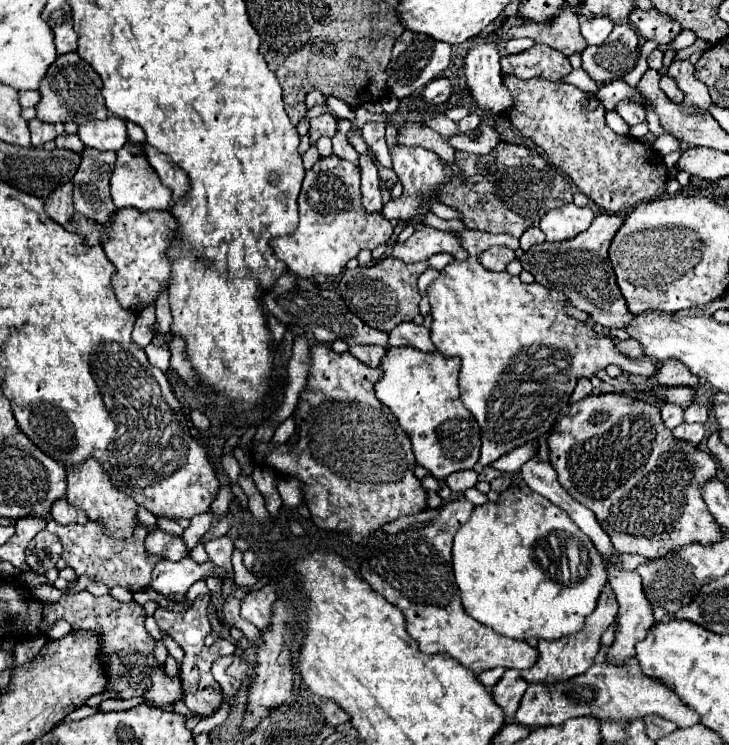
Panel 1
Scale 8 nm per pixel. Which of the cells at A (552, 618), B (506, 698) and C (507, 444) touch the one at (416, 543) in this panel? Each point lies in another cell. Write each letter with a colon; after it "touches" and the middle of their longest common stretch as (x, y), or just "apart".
A: touches (461, 596)
B: touches (513, 668)
C: apart

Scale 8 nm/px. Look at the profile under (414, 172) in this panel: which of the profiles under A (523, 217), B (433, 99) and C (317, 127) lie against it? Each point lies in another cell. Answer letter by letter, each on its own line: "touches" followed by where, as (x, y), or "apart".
A: touches (439, 186)
B: apart
C: apart

